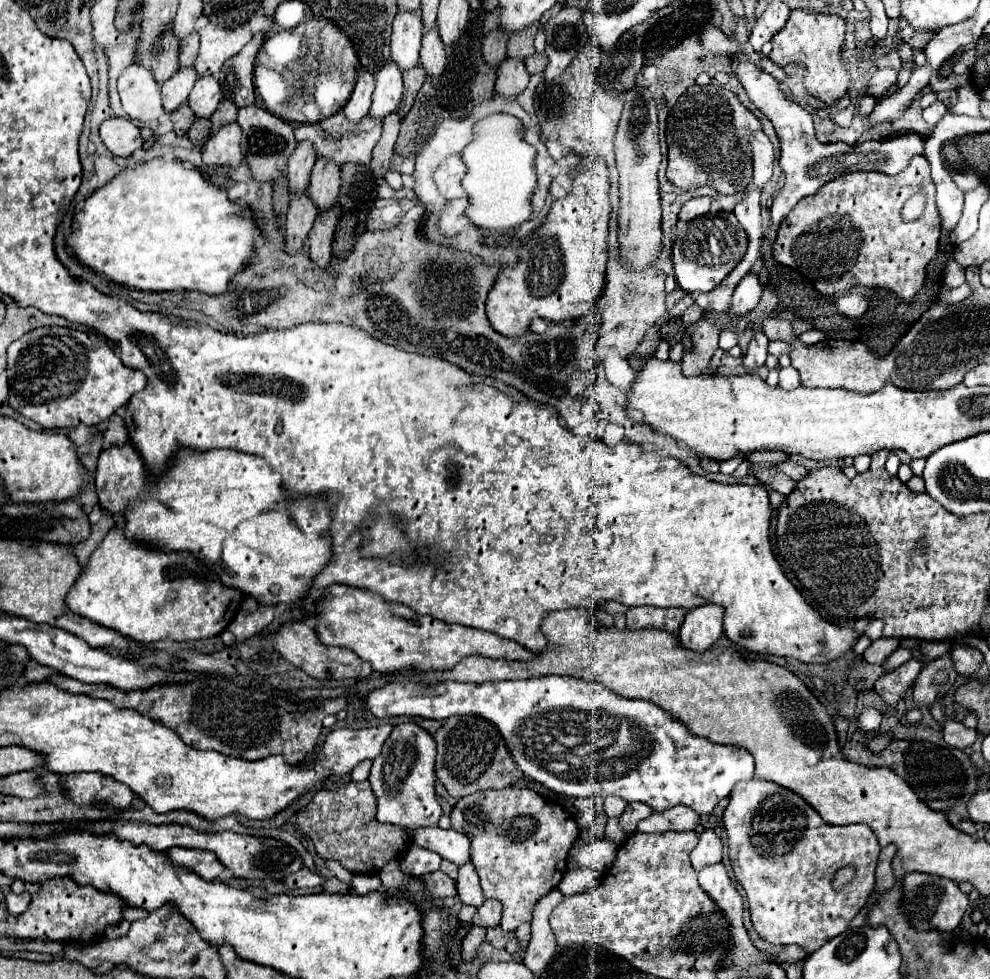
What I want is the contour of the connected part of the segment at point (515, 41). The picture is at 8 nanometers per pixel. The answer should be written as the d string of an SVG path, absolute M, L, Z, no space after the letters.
M527 28L527 32L517 32L517 34L511 34L509 42L507 42L507 56L509 58L529 58L535 54L535 48L533 48L533 40L535 40L535 34L537 34L537 28Z

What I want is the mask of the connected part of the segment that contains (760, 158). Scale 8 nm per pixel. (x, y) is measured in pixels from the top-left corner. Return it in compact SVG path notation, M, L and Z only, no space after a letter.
M763 132L751 134L749 142L751 142L751 150L753 150L753 184L763 186L773 174L775 150Z

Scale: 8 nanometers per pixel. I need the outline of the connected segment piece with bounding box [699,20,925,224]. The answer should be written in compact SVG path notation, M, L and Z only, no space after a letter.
M707 20L701 36L701 46L707 52L719 54L719 56L727 56L729 64L733 68L733 74L739 78L739 82L743 84L747 96L753 100L753 104L773 122L777 136L781 140L781 158L779 164L783 168L783 172L787 174L785 186L779 190L779 194L773 200L773 206L769 208L771 212L771 220L775 224L779 224L791 210L793 206L809 194L815 194L823 184L827 184L833 178L839 178L841 174L847 172L855 172L855 170L875 170L875 172L883 172L889 176L899 174L901 170L907 168L909 160L913 156L921 156L923 154L923 146L925 140L923 136L909 132L909 134L901 134L901 136L893 136L887 140L865 140L865 142L857 142L857 144L845 144L845 142L831 142L831 144L821 144L815 138L813 132L813 120L811 114L801 108L797 102L791 102L779 88L779 82L759 70L743 52L743 46L739 42L731 42L727 34L723 34L721 28L713 26L713 20Z

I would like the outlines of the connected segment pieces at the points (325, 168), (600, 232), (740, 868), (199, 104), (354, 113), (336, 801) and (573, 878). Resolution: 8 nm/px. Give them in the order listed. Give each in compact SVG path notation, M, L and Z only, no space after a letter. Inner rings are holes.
M317 158L315 168L311 172L311 184L307 190L307 196L313 200L315 208L319 212L333 208L337 204L339 188L341 188L341 172L335 166L335 162L327 158Z
M597 158L593 168L579 174L573 180L571 192L555 200L547 220L519 250L519 264L515 268L503 268L487 296L487 318L495 332L507 338L519 338L531 332L533 318L545 318L549 322L567 322L585 316L605 288L605 262L607 262L607 228L609 228L609 172L603 158Z
M759 778L739 782L729 794L723 824L727 830L729 858L735 878L747 892L751 924L757 934L771 944L797 944L809 954L815 952L823 942L829 942L847 930L851 918L865 906L875 886L875 866L881 848L873 830L867 824L829 826L799 794L775 782L765 782ZM851 864L859 872L859 892L835 892L831 886L833 872Z
M203 76L195 82L187 104L197 118L211 118L219 102L221 102L221 88L217 78Z
M361 72L359 80L355 84L355 90L349 98L349 102L343 108L343 114L347 120L351 122L359 122L363 116L369 114L369 106L371 106L371 94L375 88L375 80L371 72Z
M369 780L365 782L347 782L341 784L335 790L319 790L313 800L297 814L297 826L313 840L315 852L323 860L337 860L341 866L345 866L353 874L377 874L389 860L399 860L401 852L407 850L409 834L403 834L401 828L395 828L391 824L379 824L375 820L375 808L377 800L369 786Z
M579 868L579 870L573 870L573 872L567 872L563 876L563 880L559 882L559 890L569 896L569 894L579 894L579 892L587 892L587 890L593 890L601 884L599 880L599 874L595 870L589 870L589 868Z

